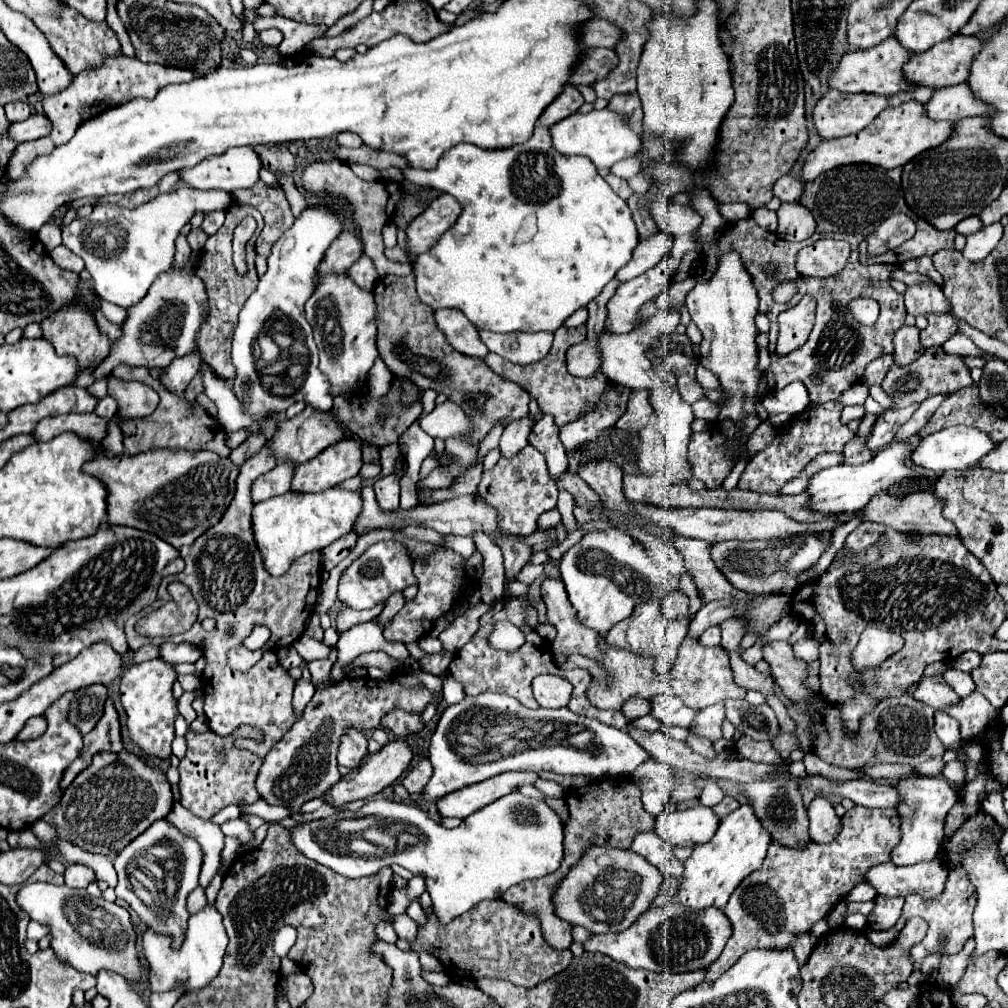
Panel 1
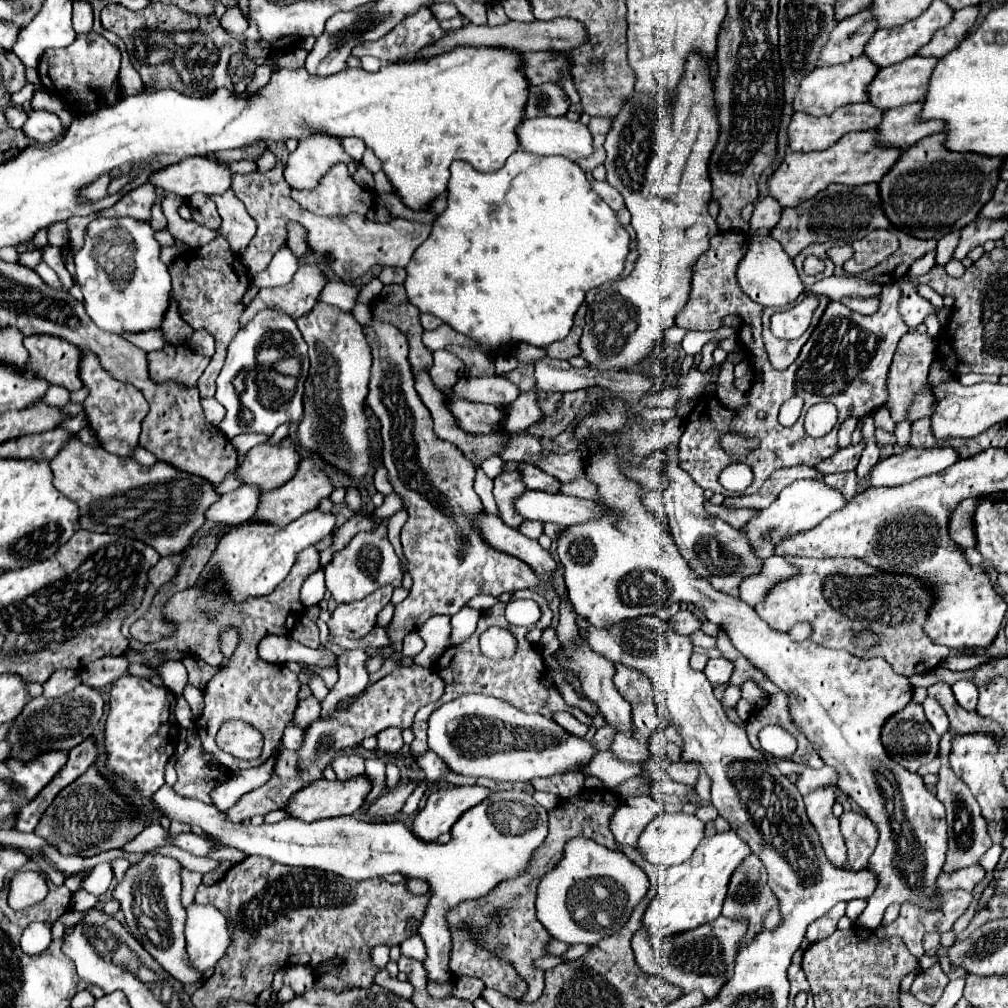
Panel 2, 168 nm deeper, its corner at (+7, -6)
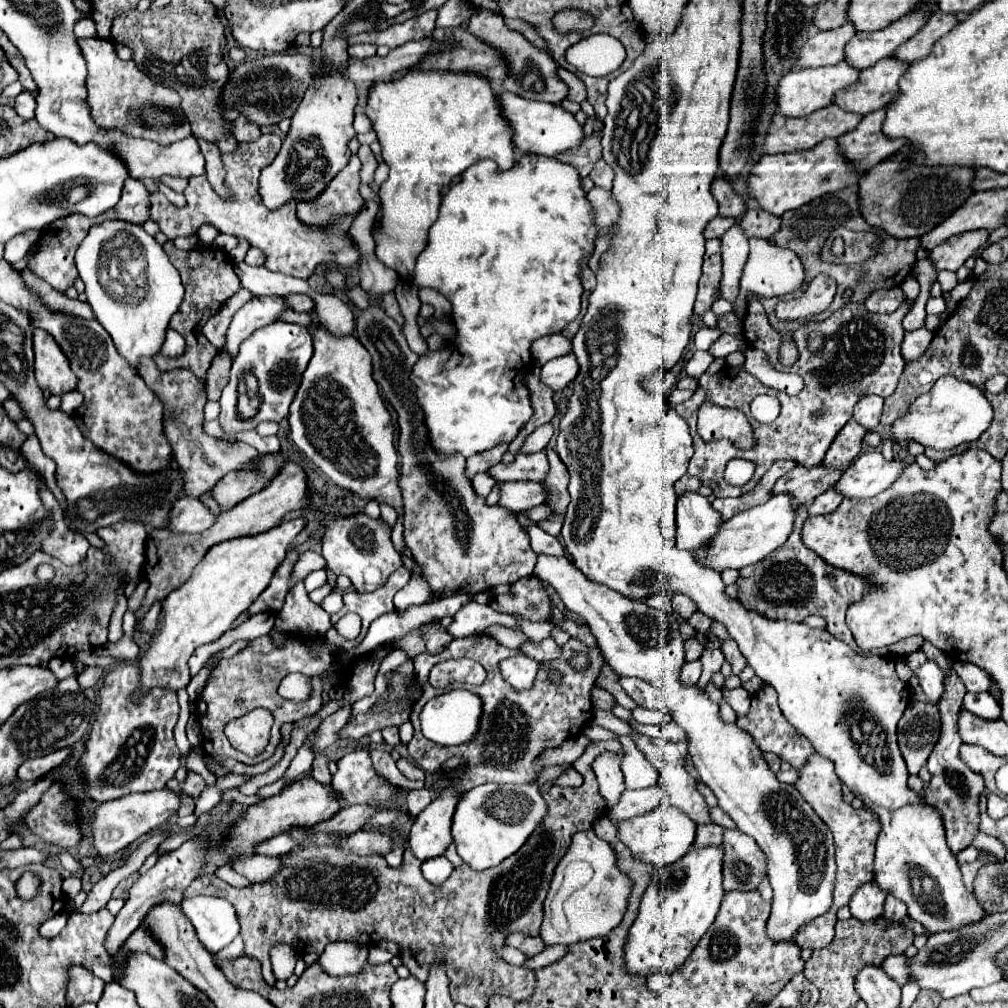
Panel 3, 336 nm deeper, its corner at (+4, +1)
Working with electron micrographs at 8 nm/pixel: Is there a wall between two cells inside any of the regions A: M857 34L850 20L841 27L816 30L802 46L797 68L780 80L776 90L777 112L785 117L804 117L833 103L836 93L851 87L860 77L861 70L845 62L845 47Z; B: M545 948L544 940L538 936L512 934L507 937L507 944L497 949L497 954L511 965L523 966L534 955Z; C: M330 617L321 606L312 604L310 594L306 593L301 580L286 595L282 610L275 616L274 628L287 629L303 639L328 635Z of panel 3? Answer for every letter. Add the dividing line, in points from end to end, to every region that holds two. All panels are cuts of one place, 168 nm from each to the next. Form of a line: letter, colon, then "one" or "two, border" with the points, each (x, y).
A: two, border (844, 60), (834, 64), (798, 67)
B: two, border (506, 944), (519, 948), (531, 957)
C: one

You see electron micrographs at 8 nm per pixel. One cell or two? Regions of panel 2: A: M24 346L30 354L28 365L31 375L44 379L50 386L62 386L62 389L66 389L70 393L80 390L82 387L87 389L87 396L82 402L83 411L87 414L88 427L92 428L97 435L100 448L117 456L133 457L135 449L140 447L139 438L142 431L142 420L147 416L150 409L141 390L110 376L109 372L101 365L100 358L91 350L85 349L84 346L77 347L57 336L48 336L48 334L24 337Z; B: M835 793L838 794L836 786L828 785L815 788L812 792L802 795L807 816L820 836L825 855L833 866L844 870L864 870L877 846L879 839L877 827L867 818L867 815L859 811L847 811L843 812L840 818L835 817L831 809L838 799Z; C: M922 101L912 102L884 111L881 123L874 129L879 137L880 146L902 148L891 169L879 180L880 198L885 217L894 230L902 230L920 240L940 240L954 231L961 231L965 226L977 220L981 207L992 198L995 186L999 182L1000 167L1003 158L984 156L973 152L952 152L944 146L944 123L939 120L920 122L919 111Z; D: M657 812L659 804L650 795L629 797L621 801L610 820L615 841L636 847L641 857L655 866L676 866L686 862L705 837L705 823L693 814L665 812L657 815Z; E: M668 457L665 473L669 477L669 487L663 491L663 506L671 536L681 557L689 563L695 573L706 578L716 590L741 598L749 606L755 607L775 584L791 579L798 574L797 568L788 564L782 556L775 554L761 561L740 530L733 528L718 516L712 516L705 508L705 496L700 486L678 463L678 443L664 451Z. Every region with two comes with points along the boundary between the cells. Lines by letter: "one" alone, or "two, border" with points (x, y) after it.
A: two, border (79, 347), (78, 377), (83, 386)
B: two, border (840, 818), (839, 826), (846, 848), (849, 868)
C: two, border (941, 133), (937, 132), (926, 135), (902, 149)
D: two, border (657, 815), (640, 832), (635, 842), (636, 846)
E: two, border (764, 561), (760, 570), (741, 581), (738, 587), (738, 596)

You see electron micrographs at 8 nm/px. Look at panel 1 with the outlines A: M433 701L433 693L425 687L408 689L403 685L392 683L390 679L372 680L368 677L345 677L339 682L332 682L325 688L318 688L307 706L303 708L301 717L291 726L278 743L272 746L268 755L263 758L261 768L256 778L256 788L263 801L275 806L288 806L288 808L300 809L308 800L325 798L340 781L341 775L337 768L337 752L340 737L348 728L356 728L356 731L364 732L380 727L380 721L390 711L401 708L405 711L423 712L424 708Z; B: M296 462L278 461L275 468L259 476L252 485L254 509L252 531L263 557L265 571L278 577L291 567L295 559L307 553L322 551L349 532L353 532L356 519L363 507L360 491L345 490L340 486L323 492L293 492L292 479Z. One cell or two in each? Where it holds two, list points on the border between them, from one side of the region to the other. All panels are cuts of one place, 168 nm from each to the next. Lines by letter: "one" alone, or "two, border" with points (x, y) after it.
A: one
B: two, border (291, 489), (273, 495), (255, 503)

